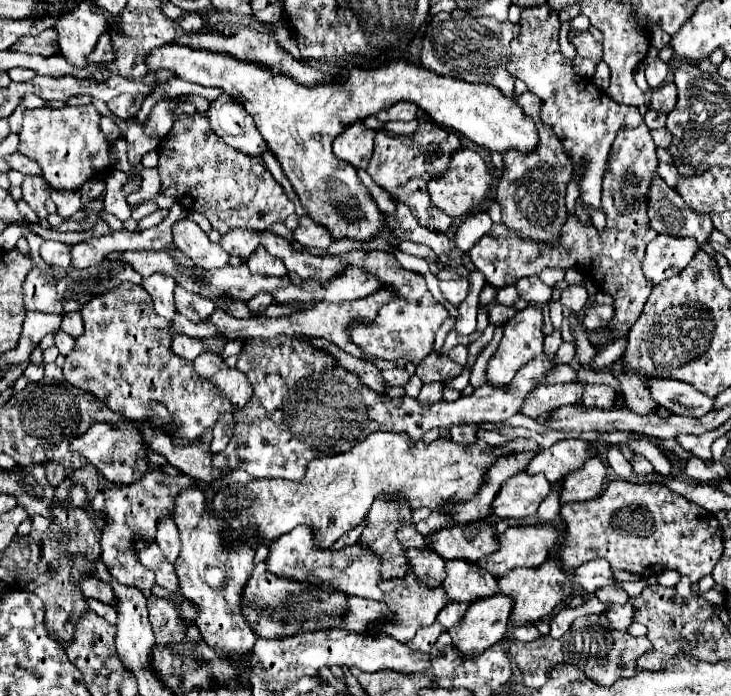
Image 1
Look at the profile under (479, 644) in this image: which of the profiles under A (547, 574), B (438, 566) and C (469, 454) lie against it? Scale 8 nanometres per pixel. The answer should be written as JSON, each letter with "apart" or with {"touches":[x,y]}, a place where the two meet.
{"A":{"touches":[512,605]},"B":"apart","C":"apart"}

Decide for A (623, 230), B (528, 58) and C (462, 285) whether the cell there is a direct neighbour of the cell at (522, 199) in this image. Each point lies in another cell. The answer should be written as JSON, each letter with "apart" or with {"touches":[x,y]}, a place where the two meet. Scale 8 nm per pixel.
{"A":{"touches":[534,239]},"B":{"touches":[551,128]},"C":"apart"}

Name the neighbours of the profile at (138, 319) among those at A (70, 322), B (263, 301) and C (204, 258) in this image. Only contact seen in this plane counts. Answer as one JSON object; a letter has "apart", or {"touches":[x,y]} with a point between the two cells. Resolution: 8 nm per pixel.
{"A":{"touches":[83,325]},"B":"apart","C":"apart"}

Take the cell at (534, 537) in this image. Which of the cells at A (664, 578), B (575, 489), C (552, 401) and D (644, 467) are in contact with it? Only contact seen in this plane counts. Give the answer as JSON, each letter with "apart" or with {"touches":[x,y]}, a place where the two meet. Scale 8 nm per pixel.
{"A":"apart","B":"apart","C":"apart","D":"apart"}

